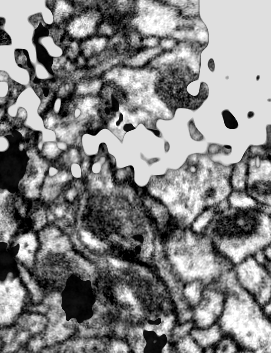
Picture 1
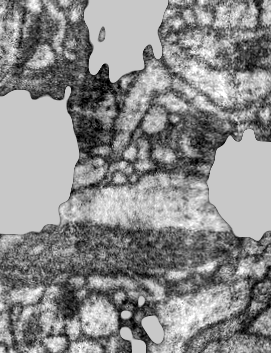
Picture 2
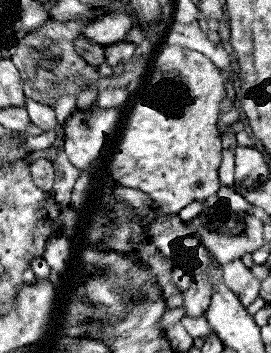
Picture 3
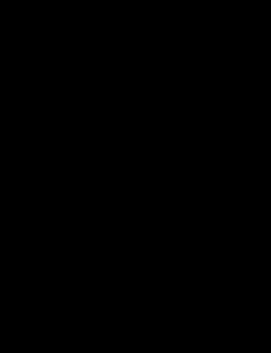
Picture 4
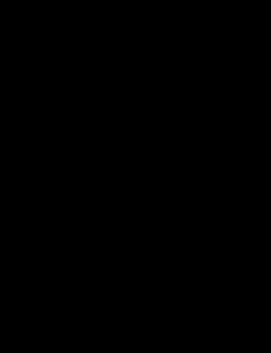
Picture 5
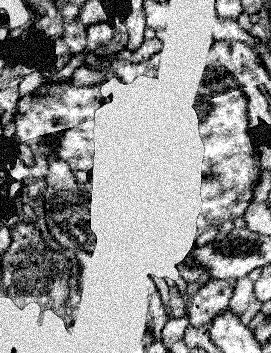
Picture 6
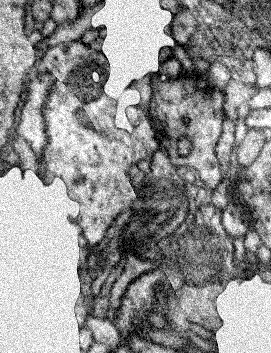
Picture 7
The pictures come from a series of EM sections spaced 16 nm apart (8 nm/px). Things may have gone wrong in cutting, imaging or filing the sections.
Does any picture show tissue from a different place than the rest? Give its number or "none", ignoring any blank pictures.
2

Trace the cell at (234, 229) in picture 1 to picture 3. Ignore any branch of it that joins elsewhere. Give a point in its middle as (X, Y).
(223, 233)

